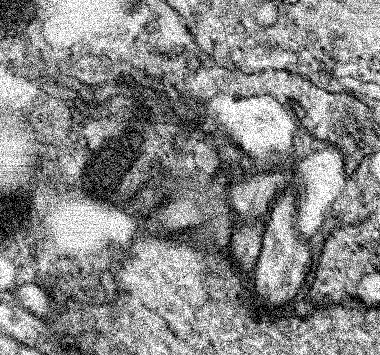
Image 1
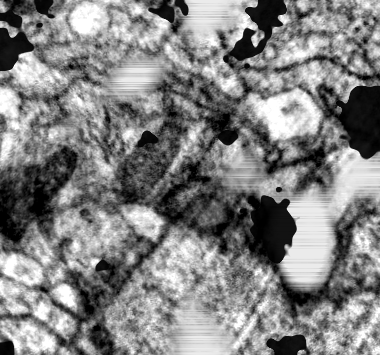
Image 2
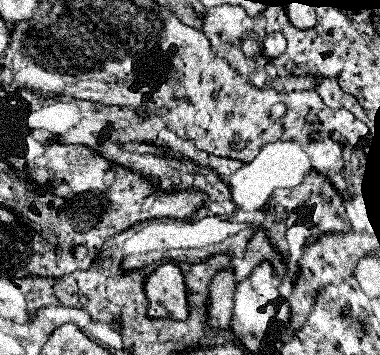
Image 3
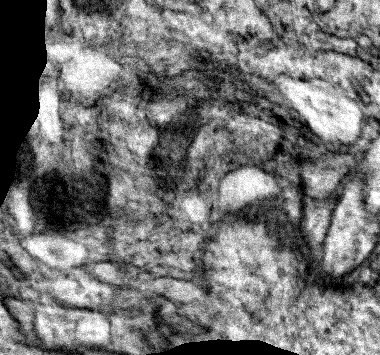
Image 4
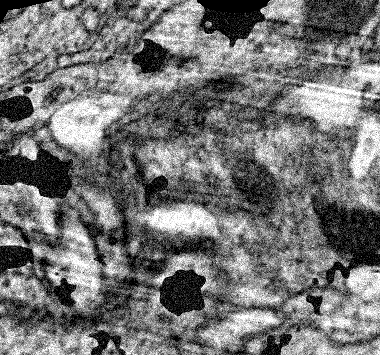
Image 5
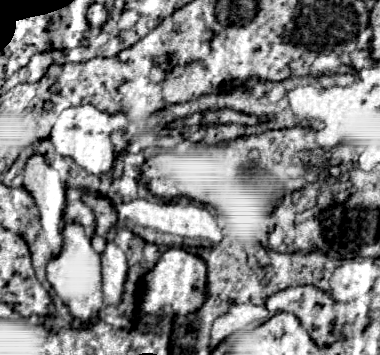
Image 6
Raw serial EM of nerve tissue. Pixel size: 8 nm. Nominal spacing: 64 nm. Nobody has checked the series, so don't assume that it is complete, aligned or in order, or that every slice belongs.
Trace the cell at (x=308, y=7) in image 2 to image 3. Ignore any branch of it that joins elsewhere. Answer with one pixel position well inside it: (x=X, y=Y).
(x=274, y=46)

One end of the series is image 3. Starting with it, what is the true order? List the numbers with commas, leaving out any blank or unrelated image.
3, 6, 5, 4, 1, 2

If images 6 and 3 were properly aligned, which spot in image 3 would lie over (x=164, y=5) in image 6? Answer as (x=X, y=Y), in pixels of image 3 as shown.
(x=218, y=32)

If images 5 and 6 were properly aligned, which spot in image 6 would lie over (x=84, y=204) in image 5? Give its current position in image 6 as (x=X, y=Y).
(x=83, y=206)

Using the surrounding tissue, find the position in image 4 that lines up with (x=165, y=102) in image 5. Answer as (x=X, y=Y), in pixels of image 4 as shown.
(x=246, y=83)

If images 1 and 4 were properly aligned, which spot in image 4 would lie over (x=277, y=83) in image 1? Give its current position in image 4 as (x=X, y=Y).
(x=339, y=67)

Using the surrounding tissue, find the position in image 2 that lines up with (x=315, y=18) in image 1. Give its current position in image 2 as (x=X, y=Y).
(x=348, y=0)

